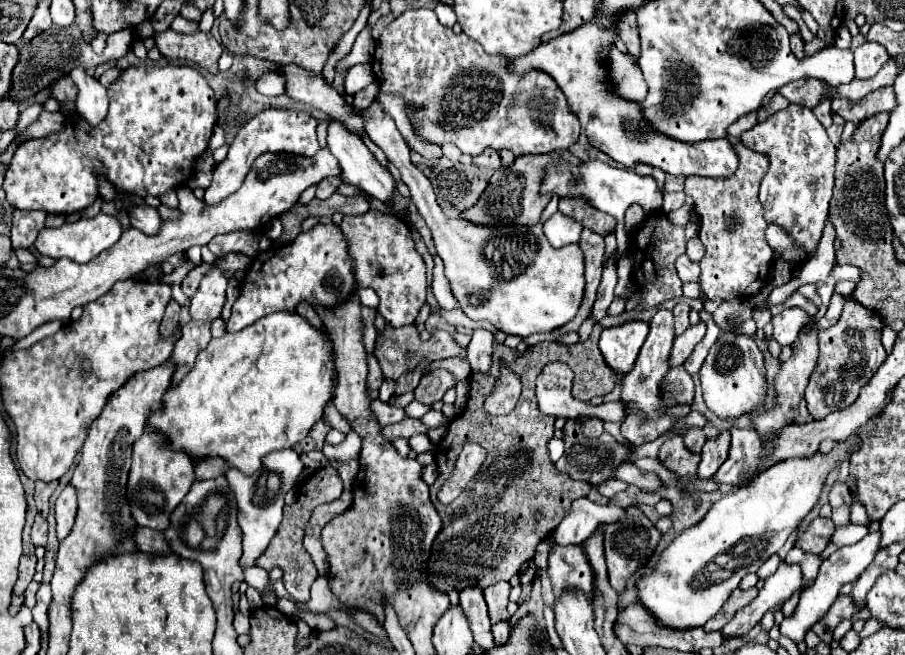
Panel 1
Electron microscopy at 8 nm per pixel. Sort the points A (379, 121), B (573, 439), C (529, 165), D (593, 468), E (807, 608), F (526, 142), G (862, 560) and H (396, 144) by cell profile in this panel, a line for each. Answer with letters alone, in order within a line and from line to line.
A H
B D
C
E G
F

